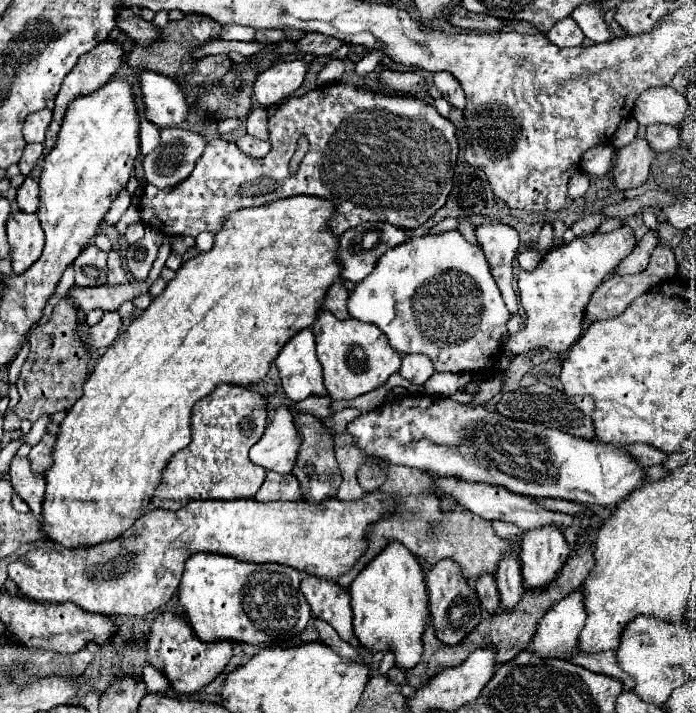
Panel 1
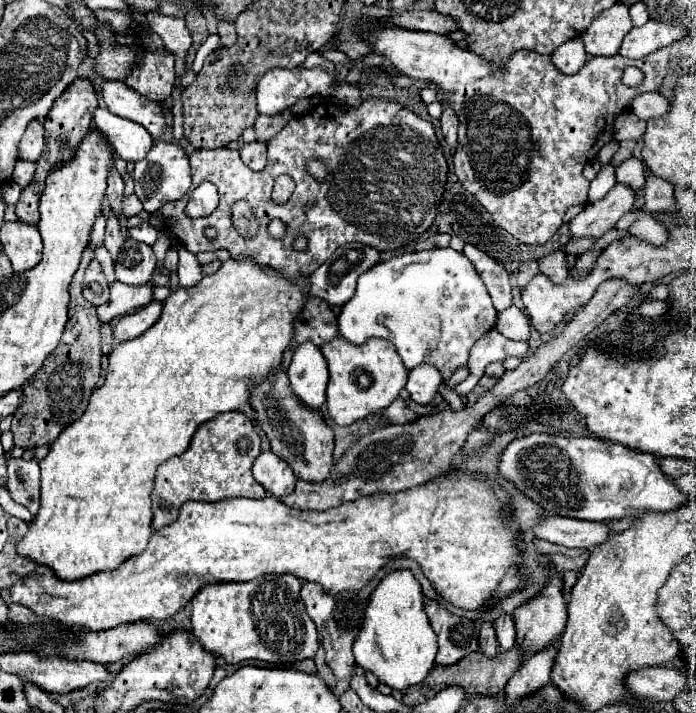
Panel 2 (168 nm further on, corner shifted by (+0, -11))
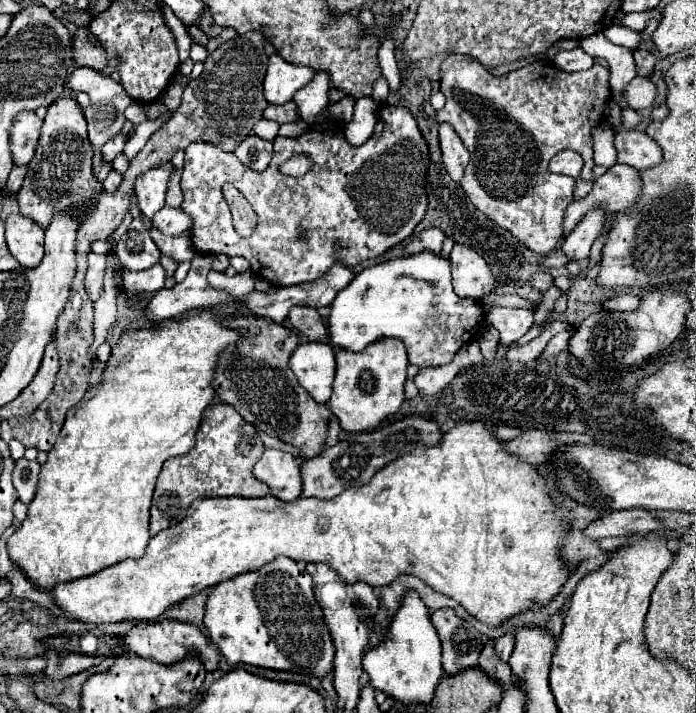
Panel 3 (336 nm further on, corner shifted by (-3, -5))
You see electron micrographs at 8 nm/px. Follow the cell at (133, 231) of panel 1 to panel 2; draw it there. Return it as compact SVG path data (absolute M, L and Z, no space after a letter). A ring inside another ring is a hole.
M145 222L145 224L139 224L139 226L131 228L129 236L133 236L135 240L141 240L141 242L145 242L145 244L153 246L153 244L157 242L157 236L159 236L159 230L157 230L157 228L153 228L153 226L149 224L149 222Z

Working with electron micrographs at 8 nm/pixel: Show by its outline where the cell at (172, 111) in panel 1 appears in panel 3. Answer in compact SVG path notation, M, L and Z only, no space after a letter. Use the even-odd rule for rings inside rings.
M78 66L78 68L72 72L72 76L70 76L70 80L66 82L66 86L72 88L72 90L76 90L76 92L86 92L86 94L90 94L92 106L90 106L88 110L84 110L86 122L88 122L88 134L90 134L92 146L94 146L94 148L102 148L110 138L100 138L100 134L108 134L108 136L116 134L116 132L124 126L124 122L126 122L124 110L126 110L134 100L126 94L126 90L120 86L120 82L112 80L110 76L102 76L100 72L92 70L92 68L86 68L86 66Z

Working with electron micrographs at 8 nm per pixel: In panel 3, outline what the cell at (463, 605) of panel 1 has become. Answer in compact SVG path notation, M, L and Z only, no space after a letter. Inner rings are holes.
M440 608L430 618L442 640L444 672L456 674L464 668L478 666L478 656L484 646L482 634L464 618L460 618L452 608Z

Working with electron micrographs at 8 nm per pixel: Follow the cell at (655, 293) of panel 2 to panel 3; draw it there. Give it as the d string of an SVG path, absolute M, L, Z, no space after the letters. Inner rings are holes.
M622 294L622 296L614 296L612 300L608 300L604 304L604 308L608 310L620 310L620 312L632 312L640 306L642 302L642 296L636 296L636 294Z

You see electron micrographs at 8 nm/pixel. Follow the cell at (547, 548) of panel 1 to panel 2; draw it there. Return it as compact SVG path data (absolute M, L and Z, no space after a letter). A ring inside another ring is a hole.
M551 570L551 582L549 582L549 586L537 598L533 598L529 604L525 604L525 606L521 606L521 608L517 608L513 612L515 632L517 632L517 636L515 636L517 638L517 646L521 648L521 652L523 652L525 658L531 656L531 654L541 652L545 648L551 648L561 638L565 622L567 622L567 602L563 598L561 586L563 586L561 576L557 576L555 570Z

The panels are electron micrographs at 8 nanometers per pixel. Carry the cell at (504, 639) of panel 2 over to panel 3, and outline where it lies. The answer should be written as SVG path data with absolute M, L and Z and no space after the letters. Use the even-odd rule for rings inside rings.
M502 634L500 638L496 638L496 652L504 662L508 662L512 648L514 648L514 636L512 634Z

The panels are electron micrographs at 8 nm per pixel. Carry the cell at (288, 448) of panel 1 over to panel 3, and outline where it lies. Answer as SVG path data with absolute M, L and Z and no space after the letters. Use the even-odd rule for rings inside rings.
M264 450L262 458L254 466L254 476L266 482L270 488L270 494L284 502L292 502L300 498L300 492L302 492L300 464L288 452Z

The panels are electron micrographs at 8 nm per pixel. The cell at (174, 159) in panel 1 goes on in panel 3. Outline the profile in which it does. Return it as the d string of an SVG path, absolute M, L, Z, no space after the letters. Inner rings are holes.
M166 162L136 178L134 190L138 196L138 208L144 216L152 218L152 214L164 206L164 198L172 174L174 174L174 166L172 162Z

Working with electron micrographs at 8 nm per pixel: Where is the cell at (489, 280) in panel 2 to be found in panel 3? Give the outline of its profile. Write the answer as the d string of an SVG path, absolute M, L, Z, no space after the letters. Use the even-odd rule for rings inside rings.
M454 244L452 252L452 284L462 298L484 298L494 292L496 278L488 262L472 248Z

